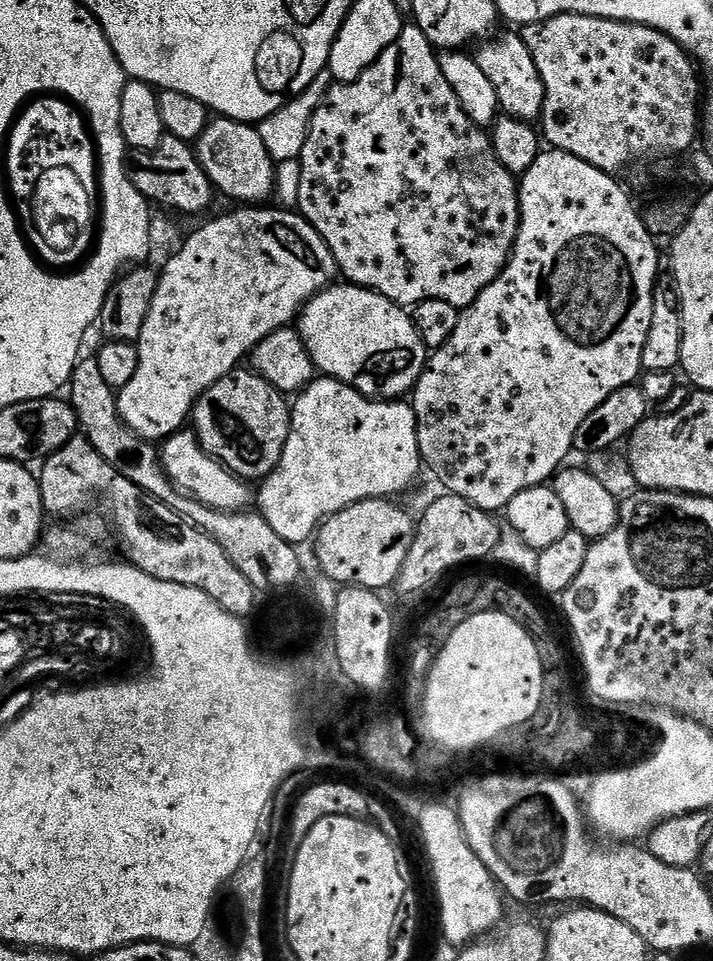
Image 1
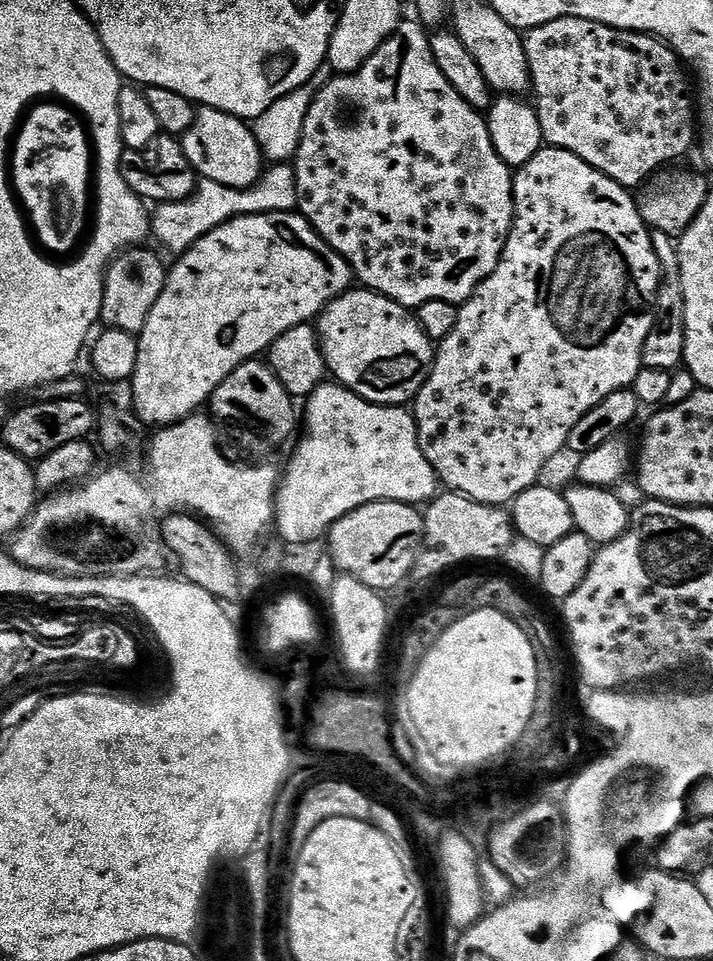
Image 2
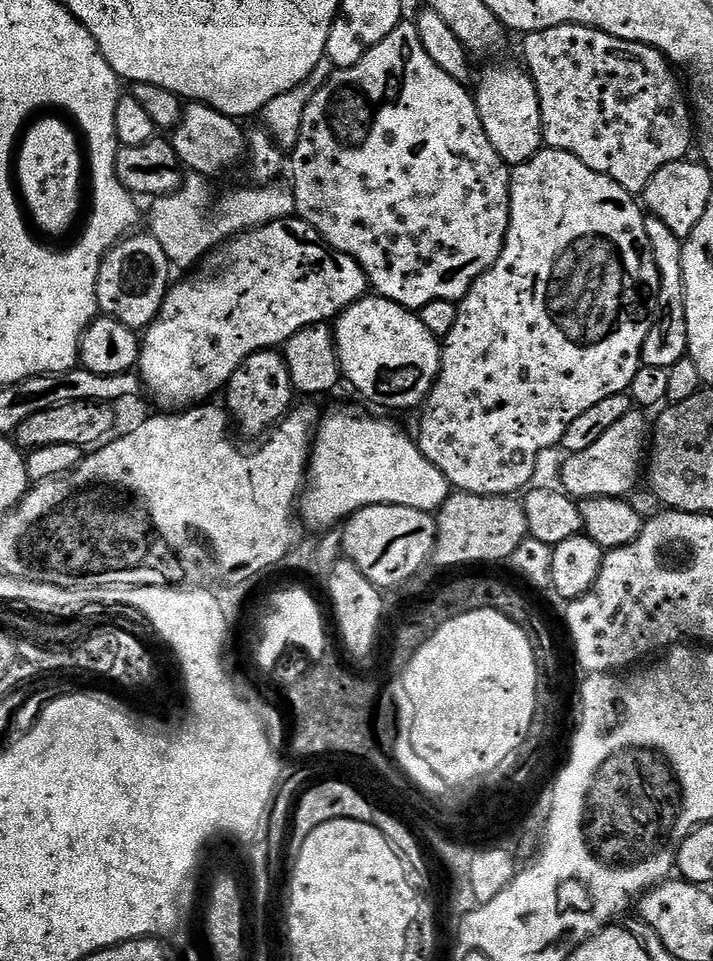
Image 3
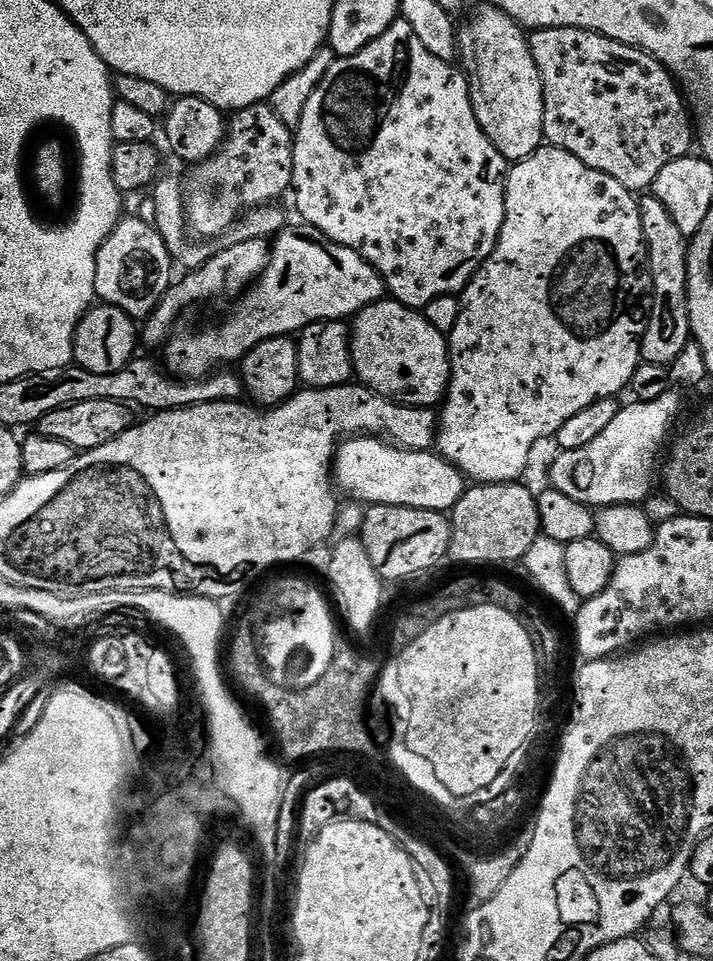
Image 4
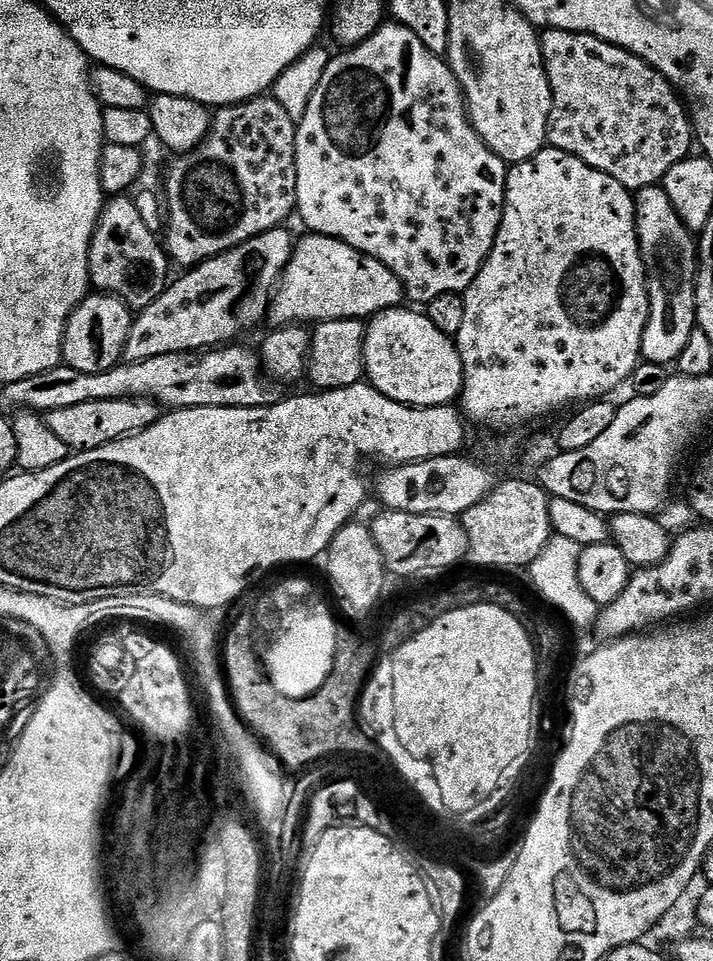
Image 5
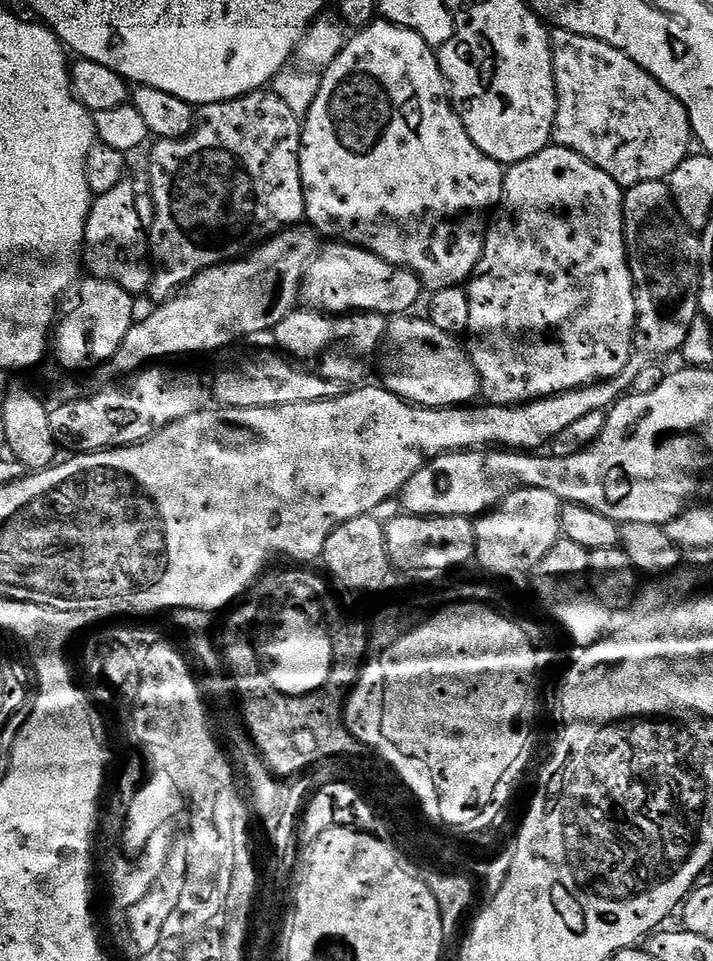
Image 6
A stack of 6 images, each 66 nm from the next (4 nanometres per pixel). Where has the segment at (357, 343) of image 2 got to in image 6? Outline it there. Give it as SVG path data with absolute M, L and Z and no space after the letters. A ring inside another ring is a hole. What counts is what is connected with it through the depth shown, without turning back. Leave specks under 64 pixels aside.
M401 314L388 325L387 347L396 353L388 364L388 373L382 380L383 387L392 391L398 398L417 404L423 408L458 408L473 403L475 396L482 392L480 376L474 370L472 360L468 357L468 349L457 337L446 334L446 330L438 330L427 318L416 317L416 314Z

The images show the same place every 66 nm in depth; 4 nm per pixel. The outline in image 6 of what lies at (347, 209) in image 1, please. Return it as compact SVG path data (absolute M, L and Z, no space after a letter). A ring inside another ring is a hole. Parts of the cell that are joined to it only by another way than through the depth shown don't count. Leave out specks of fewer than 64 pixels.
M383 18L359 29L344 45L342 54L338 54L338 58L334 58L334 62L330 62L330 66L324 69L318 86L318 98L314 98L314 106L310 106L308 115L302 120L300 169L304 187L304 220L321 237L345 244L354 244L394 266L409 268L429 293L443 288L459 288L467 285L471 280L482 258L482 250L490 227L490 217L499 209L500 201L504 198L505 165L482 154L482 150L474 146L470 134L466 134L466 126L462 126L462 118L452 104L448 83L444 80L437 53L422 38L418 38L414 30L406 30Z

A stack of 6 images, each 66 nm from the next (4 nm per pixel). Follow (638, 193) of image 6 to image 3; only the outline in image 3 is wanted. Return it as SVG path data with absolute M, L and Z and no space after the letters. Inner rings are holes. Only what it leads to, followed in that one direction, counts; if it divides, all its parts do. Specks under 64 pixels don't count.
M649 215L645 219L646 234L648 235L648 247L652 250L652 257L656 263L656 269L660 275L660 294L658 297L658 311L656 319L652 321L652 329L642 346L641 361L646 366L662 366L669 368L674 366L688 354L688 331L686 330L686 302L684 301L684 275L682 274L682 250L684 245L682 240L675 236L665 222L660 221L656 216Z

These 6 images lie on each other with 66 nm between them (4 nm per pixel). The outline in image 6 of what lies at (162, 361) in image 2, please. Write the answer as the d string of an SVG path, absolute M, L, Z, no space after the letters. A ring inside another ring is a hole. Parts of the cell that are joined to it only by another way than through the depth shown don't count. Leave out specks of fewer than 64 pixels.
M328 242L321 247L300 285L300 300L307 307L329 314L351 314L353 312L381 312L395 318L408 314L420 300L420 279L409 268L399 268L378 258L365 248L343 242Z

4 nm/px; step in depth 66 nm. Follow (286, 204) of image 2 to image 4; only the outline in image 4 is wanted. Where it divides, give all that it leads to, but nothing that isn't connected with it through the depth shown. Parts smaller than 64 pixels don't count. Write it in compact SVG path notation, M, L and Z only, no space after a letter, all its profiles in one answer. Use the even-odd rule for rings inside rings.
M165 171L163 174L157 176L155 184L153 184L150 189L153 216L151 216L151 219L154 221L156 232L162 234L162 242L166 242L166 250L172 256L173 261L175 261L179 267L181 264L184 270L201 268L210 258L214 258L222 250L226 250L238 242L275 238L289 223L287 214L280 209L280 206L276 204L266 204L262 208L253 208L252 211L245 212L224 235L208 238L203 242L197 242L190 235L188 222L184 218L184 190L182 187L181 173L167 172L168 171Z

